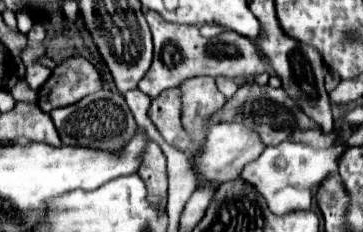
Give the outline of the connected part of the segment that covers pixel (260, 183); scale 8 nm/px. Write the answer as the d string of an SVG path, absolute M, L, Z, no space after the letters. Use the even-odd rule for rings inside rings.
M283 142L279 146L267 146L257 160L247 164L239 178L255 184L255 190L267 200L269 210L275 216L283 216L287 212L301 212L309 210L311 206L311 192L317 184L331 172L337 170L337 160L343 154L345 146L337 144L327 150L315 150L307 144L299 142Z

